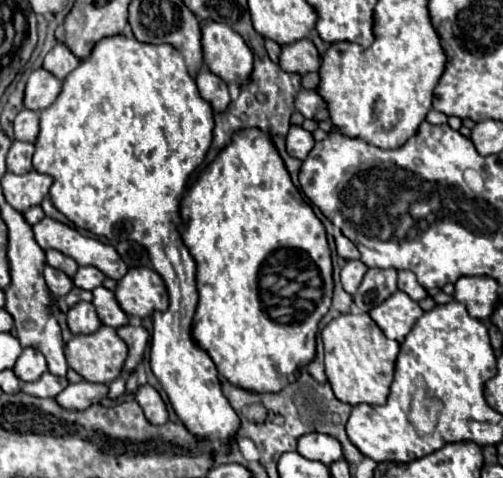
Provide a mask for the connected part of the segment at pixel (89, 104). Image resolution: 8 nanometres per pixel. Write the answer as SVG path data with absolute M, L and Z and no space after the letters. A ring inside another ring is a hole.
M117 34L117 36L109 36L103 38L95 44L95 48L91 50L91 56L87 60L83 60L65 80L63 80L63 90L59 94L59 98L45 110L41 110L41 132L35 144L35 156L33 156L33 168L37 172L49 174L53 178L53 186L49 190L51 202L77 226L83 230L89 230L97 236L105 236L111 244L117 244L121 240L135 240L139 244L143 244L149 252L149 258L153 262L153 268L157 270L157 274L165 280L167 292L169 292L169 308L165 312L155 312L153 314L153 336L151 336L151 370L157 376L157 380L161 382L163 390L169 396L171 406L175 408L177 416L181 418L181 422L197 436L205 436L205 438L215 438L215 440L223 440L223 438L231 438L235 436L235 432L239 430L239 416L235 414L235 410L231 408L231 404L227 402L227 398L221 392L221 380L217 376L217 368L211 362L209 354L205 350L201 350L197 346L197 342L191 338L191 326L193 326L193 314L195 314L195 306L197 306L197 288L195 288L195 262L189 254L189 250L183 246L181 240L181 214L179 214L179 206L181 206L181 198L185 192L185 184L189 174L203 162L211 140L213 140L213 108L207 100L201 98L199 88L193 80L193 76L187 72L185 60L179 54L179 50L175 50L171 44L145 44L139 42L137 38L127 38L125 34Z

